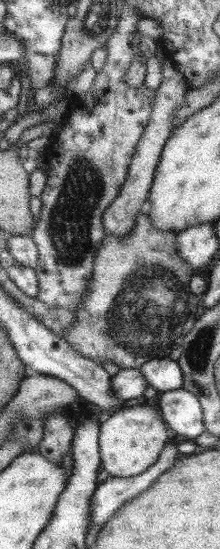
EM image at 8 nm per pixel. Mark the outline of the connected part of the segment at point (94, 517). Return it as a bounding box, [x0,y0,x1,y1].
[89,444,180,527]

